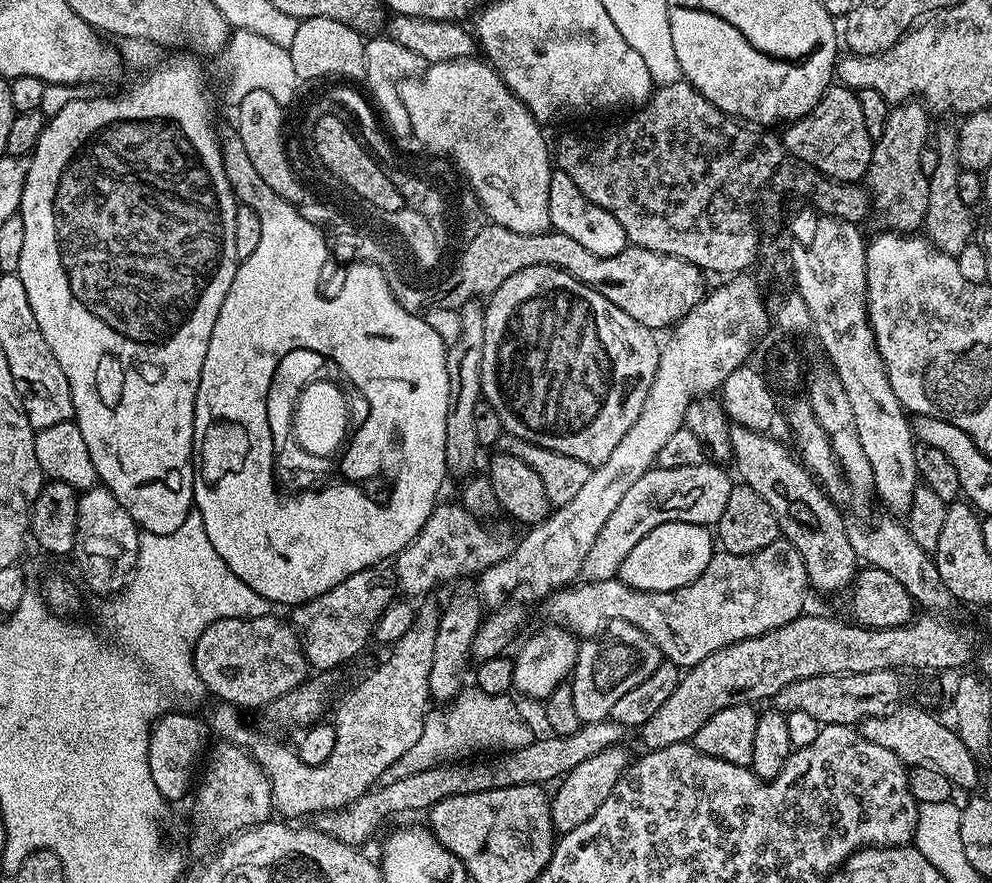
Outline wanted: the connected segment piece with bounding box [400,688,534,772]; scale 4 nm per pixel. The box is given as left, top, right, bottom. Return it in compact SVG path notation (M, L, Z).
M466 688L460 691L459 694L442 710L431 709L425 716L423 722L422 735L418 738L418 742L406 750L402 754L400 764L406 766L412 764L413 771L421 772L436 768L440 762L450 762L454 759L463 757L460 756L467 752L468 748L500 748L496 750L512 751L516 748L529 745L534 739L534 733L524 720L519 708L511 699L511 695L492 695L486 694L477 688Z

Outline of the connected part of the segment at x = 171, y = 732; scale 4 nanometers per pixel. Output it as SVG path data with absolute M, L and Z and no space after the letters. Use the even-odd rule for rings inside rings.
M173 710L165 712L148 735L148 761L150 762L150 778L154 778L154 786L158 786L158 794L162 794L165 801L180 800L191 793L194 788L192 775L195 774L195 764L205 755L209 747L210 732L205 721L196 716L187 716L187 711ZM204 747L205 752L204 752ZM204 752L204 753L203 753Z

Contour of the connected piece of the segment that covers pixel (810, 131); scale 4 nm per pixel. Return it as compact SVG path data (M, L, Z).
M843 86L829 87L824 97L818 102L818 106L814 106L814 110L810 110L810 114L791 121L783 129L782 139L784 149L793 161L808 164L817 172L822 173L823 176L845 182L860 182L867 177L874 141L870 138L870 134L866 134L866 122L862 118L862 106L858 106L858 98L853 89Z

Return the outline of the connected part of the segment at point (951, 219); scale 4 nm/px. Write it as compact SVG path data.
M955 127L944 128L937 136L935 133L934 147L940 157L934 174L928 176L930 198L926 206L926 218L922 229L923 235L933 244L937 252L945 252L946 255L954 257L957 257L962 248L973 239L973 209L966 202L962 202L958 194L958 178L962 169L956 157L956 134Z

